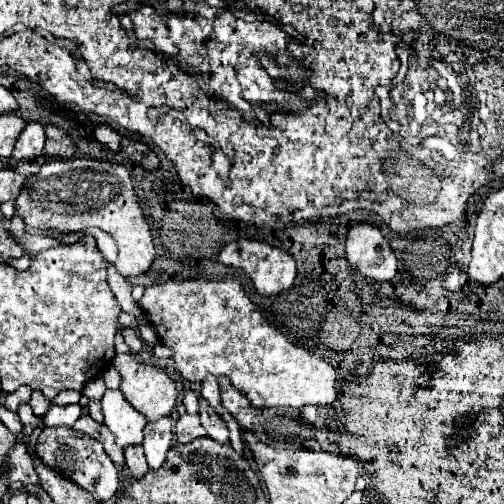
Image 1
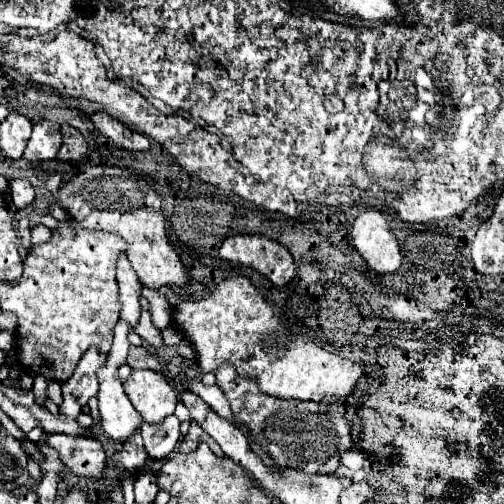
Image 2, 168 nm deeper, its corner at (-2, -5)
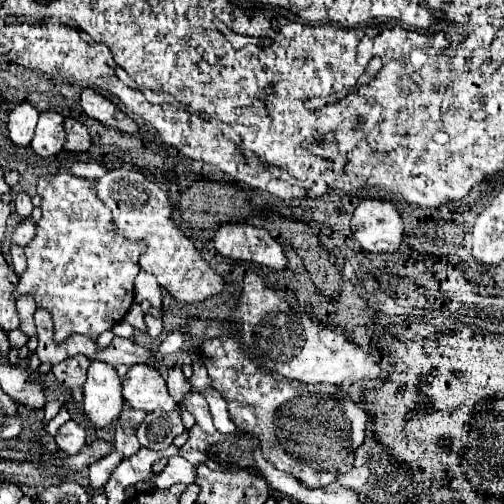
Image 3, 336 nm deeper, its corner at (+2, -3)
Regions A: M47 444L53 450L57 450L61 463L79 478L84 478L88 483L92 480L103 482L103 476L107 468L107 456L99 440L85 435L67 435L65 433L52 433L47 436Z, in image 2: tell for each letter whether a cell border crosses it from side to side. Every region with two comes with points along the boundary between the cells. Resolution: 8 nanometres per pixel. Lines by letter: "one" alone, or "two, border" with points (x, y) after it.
A: one

